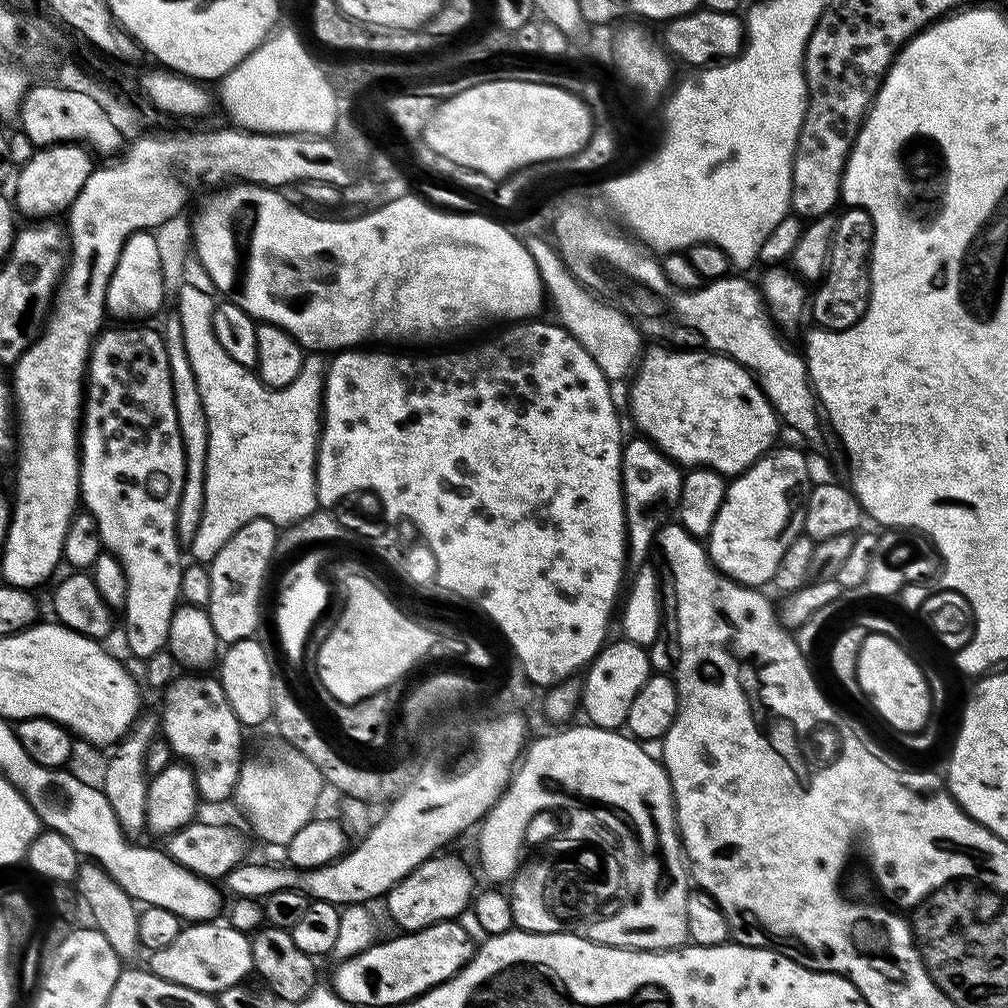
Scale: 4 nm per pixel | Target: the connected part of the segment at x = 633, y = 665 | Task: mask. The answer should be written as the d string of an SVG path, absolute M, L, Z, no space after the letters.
M623 638L614 640L605 643L583 673L582 712L588 715L585 716L587 723L597 728L616 730L627 721L630 702L634 702L638 690L642 690L653 668L644 653L647 651L641 645Z

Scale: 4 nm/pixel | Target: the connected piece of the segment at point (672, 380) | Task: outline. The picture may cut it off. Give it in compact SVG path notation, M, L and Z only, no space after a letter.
M660 342L651 346L653 348L648 346L643 349L638 367L631 377L633 380L632 389L628 392L628 404L632 407L632 420L637 430L650 443L657 444L660 447L657 449L673 464L688 470L709 468L719 476L735 478L761 456L773 451L777 443L776 435L782 429L782 421L753 373L743 368L737 360L719 352L679 352L676 349L679 347L665 346Z

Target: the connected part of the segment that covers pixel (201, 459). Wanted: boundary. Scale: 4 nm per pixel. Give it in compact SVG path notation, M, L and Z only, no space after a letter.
M172 318L162 328L166 354L170 362L170 374L174 386L174 410L178 410L178 430L182 434L182 450L184 451L184 477L182 478L182 498L178 502L176 515L176 533L181 545L191 545L194 534L198 534L198 526L202 522L204 503L206 502L206 458L208 457L208 439L210 430L206 422L206 410L202 406L202 394L198 394L198 382L194 378L194 370L190 366L190 358L186 354L186 346L182 338L182 326L179 319Z

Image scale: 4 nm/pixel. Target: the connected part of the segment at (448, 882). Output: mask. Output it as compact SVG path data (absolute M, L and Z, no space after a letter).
M444 855L431 856L388 891L388 912L392 915L393 922L400 927L397 929L417 932L443 920L456 920L464 911L469 911L474 900L472 872L462 861Z

